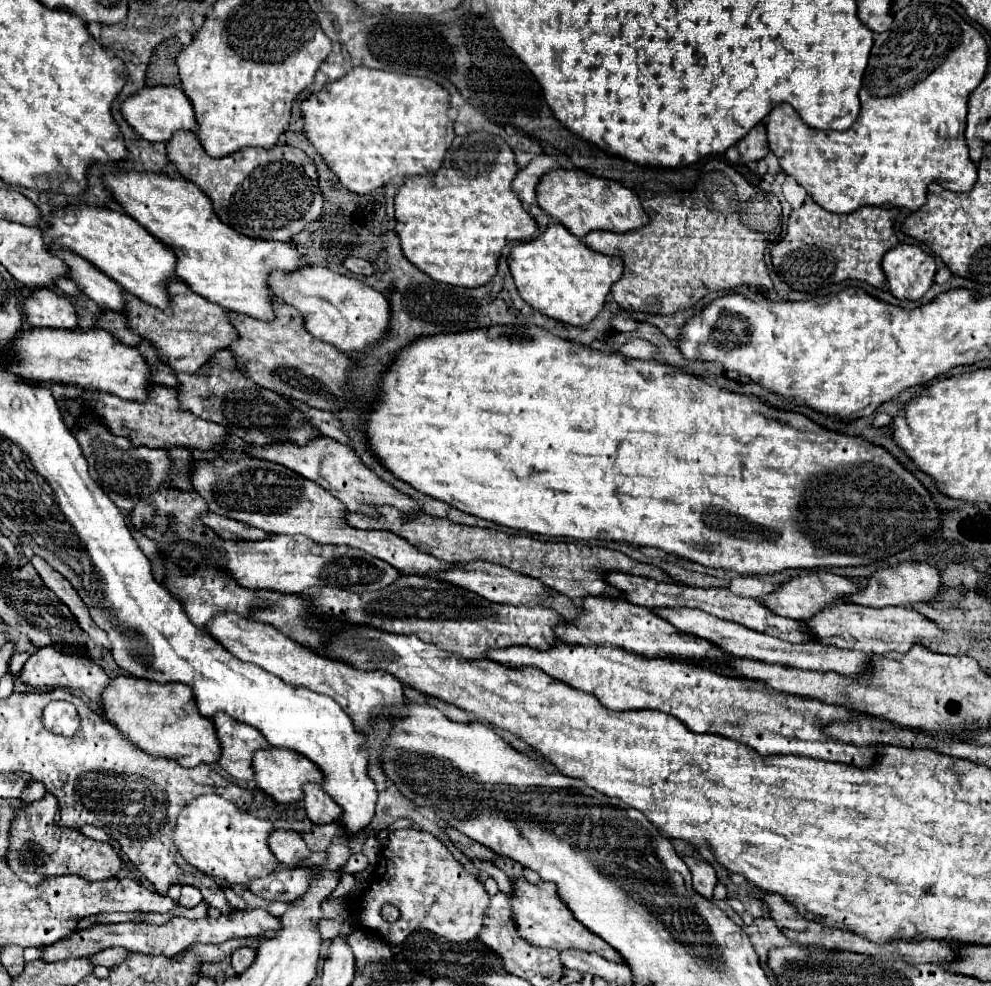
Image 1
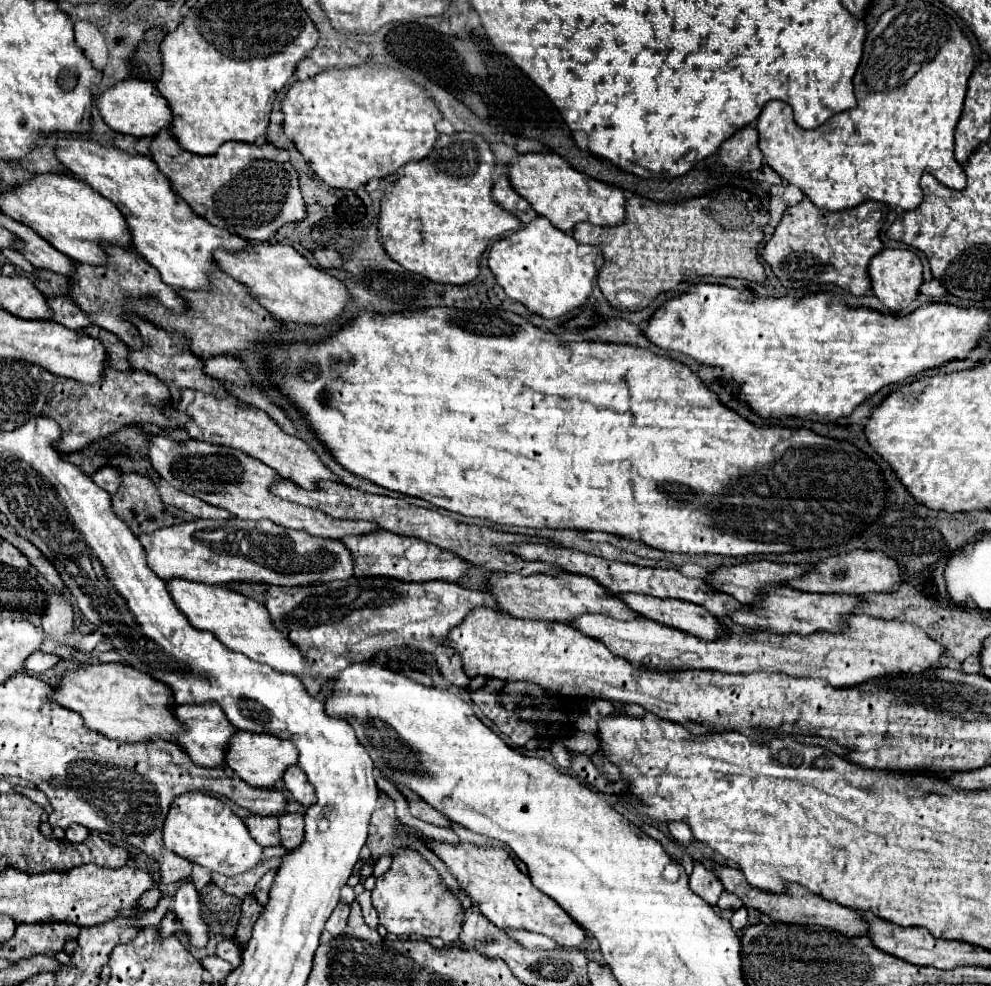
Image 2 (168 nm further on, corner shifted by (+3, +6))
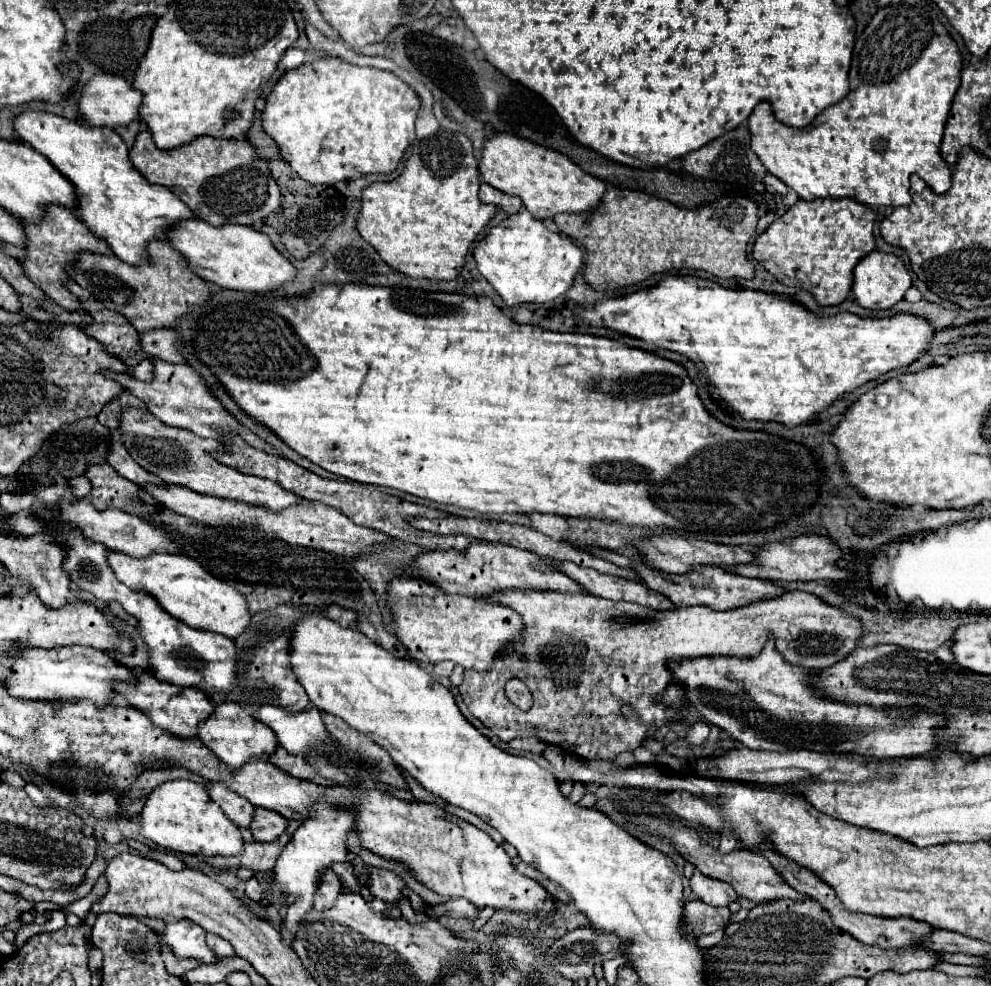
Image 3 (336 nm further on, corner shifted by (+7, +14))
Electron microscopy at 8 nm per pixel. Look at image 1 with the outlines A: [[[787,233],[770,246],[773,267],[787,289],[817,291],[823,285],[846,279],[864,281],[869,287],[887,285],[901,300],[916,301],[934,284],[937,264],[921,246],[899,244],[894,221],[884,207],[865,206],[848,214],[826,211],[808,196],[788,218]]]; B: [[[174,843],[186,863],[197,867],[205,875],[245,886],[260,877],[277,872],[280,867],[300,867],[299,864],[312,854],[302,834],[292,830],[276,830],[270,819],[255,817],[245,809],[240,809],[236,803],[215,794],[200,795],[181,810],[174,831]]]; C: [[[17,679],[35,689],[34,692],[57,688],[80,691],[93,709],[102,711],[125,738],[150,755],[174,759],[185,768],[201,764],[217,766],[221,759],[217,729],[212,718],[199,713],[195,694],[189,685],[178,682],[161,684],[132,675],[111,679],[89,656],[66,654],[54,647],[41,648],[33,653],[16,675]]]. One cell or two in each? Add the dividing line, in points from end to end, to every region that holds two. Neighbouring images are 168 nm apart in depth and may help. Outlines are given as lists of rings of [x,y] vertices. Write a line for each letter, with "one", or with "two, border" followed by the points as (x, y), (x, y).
A: two, border (898, 244), (893, 246), (881, 259), (886, 284)
B: two, border (275, 829), (268, 838), (268, 847), (281, 866)
C: two, border (112, 679), (101, 694), (102, 711)

